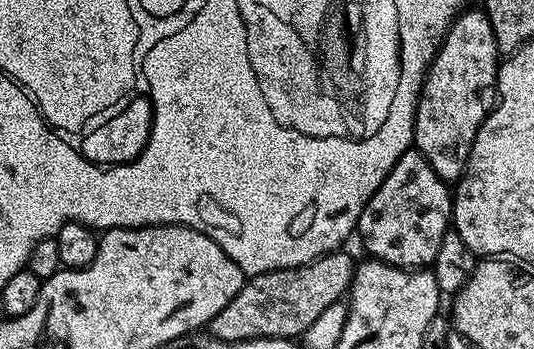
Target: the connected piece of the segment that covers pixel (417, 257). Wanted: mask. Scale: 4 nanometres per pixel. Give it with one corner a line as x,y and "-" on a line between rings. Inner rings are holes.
403,151
400,161
384,177
380,189
372,193
356,228
362,238
367,256
384,261
393,267
426,269
440,250
444,233
452,227
452,191
446,180
432,169
421,151

